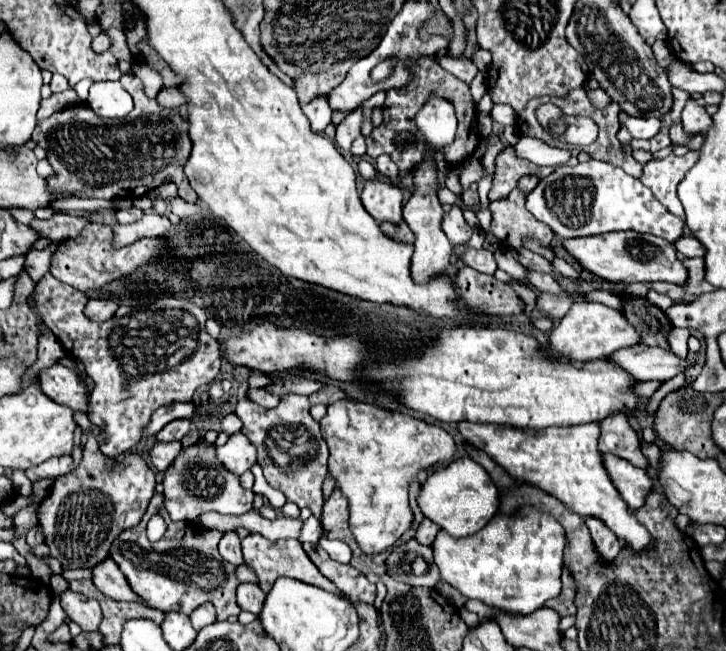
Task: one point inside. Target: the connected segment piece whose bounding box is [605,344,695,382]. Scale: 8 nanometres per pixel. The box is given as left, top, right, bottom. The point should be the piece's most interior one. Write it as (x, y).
(643, 362)

